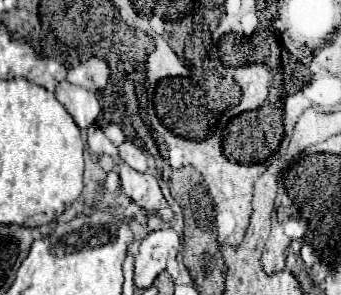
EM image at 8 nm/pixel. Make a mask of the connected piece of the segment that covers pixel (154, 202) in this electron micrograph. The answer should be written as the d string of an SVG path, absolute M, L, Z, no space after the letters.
M121 160L119 178L121 178L121 190L129 198L133 198L135 204L139 204L147 212L159 212L165 222L171 220L171 210L161 194L161 188L159 188L159 182L155 176L151 176L147 172L141 174Z

